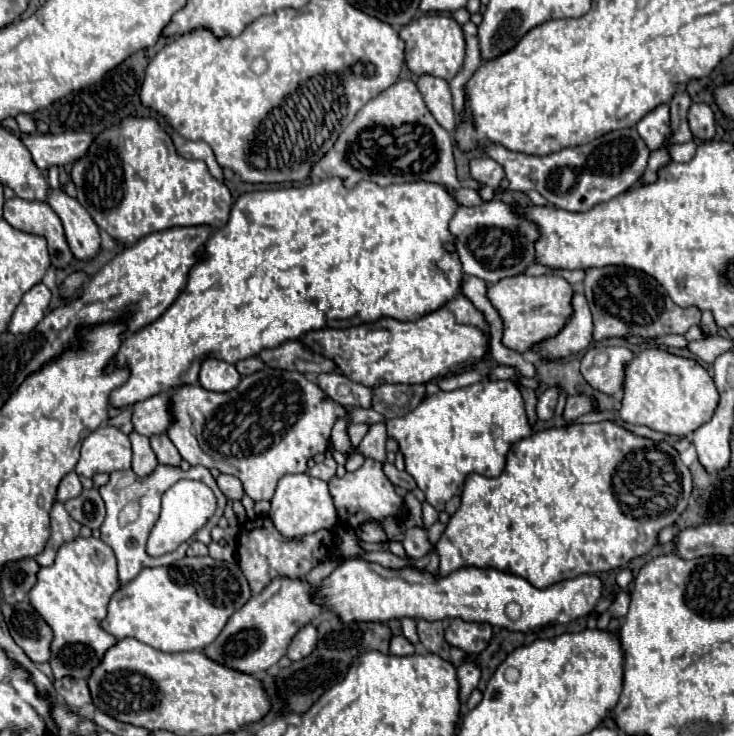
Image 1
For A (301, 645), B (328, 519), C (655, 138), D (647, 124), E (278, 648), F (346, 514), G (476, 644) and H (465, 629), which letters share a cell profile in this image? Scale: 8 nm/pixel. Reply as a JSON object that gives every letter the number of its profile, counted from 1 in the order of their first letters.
{"A":1,"B":2,"C":3,"D":3,"E":4,"F":5,"G":6,"H":6}

